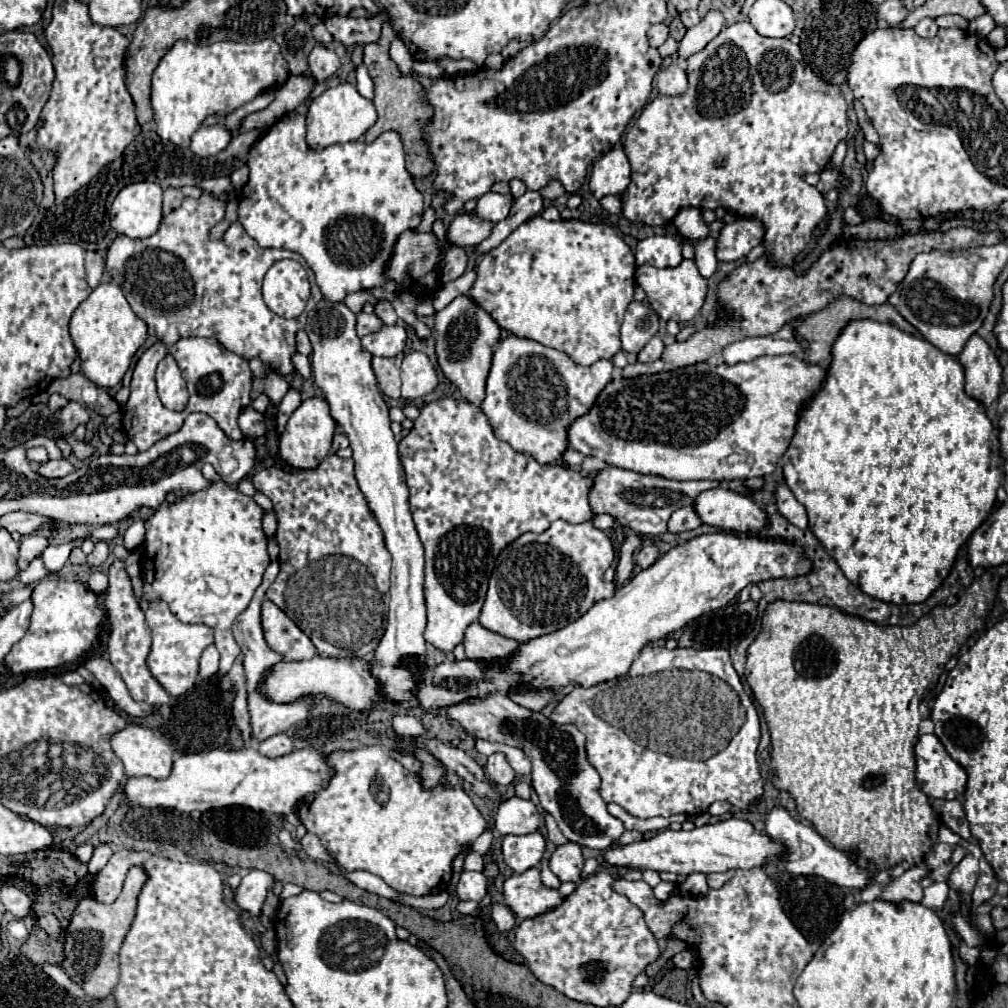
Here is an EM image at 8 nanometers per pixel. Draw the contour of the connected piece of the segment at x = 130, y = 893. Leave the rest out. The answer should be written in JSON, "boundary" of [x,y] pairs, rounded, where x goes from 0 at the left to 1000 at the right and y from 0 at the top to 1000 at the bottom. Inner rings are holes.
{"boundary":[[[130,860],[122,878],[120,888],[112,898],[96,896],[92,890],[84,890],[78,894],[78,898],[72,904],[70,916],[64,926],[63,936],[63,953],[59,959],[68,967],[68,971],[82,979],[86,987],[90,987],[94,993],[100,993],[110,987],[112,979],[118,973],[118,941],[120,936],[132,916],[134,900],[136,900],[136,888],[144,876],[144,866],[138,860]]]}

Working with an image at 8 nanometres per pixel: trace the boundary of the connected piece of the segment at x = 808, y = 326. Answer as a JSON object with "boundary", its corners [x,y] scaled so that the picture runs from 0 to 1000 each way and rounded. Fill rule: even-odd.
{"boundary":[[[834,293],[834,295],[830,295],[826,301],[822,301],[822,305],[811,309],[811,311],[807,311],[807,313],[793,314],[793,316],[789,316],[789,318],[785,320],[787,326],[803,340],[803,344],[801,344],[801,354],[799,354],[799,356],[801,356],[803,360],[807,360],[807,362],[811,362],[811,360],[822,360],[822,358],[824,358],[824,342],[826,342],[828,334],[832,332],[832,328],[838,324],[838,320],[842,320],[844,316],[866,316],[866,318],[872,318],[872,320],[884,320],[884,322],[890,322],[892,326],[896,326],[896,328],[900,328],[900,330],[912,332],[912,328],[910,328],[906,322],[902,322],[902,320],[892,313],[892,309],[890,309],[886,303],[882,303],[882,301],[876,301],[876,303],[858,303],[858,301],[854,301],[854,299],[846,297],[846,295]]]}

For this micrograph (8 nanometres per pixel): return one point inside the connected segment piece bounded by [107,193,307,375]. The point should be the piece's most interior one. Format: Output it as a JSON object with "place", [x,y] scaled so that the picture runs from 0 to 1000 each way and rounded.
{"place":[212,286]}

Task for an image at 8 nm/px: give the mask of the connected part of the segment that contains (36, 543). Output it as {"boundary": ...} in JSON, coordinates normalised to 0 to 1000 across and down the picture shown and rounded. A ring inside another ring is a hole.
{"boundary":[[[27,531],[19,539],[19,564],[25,564],[29,557],[39,553],[49,541],[49,535],[45,531]]]}

